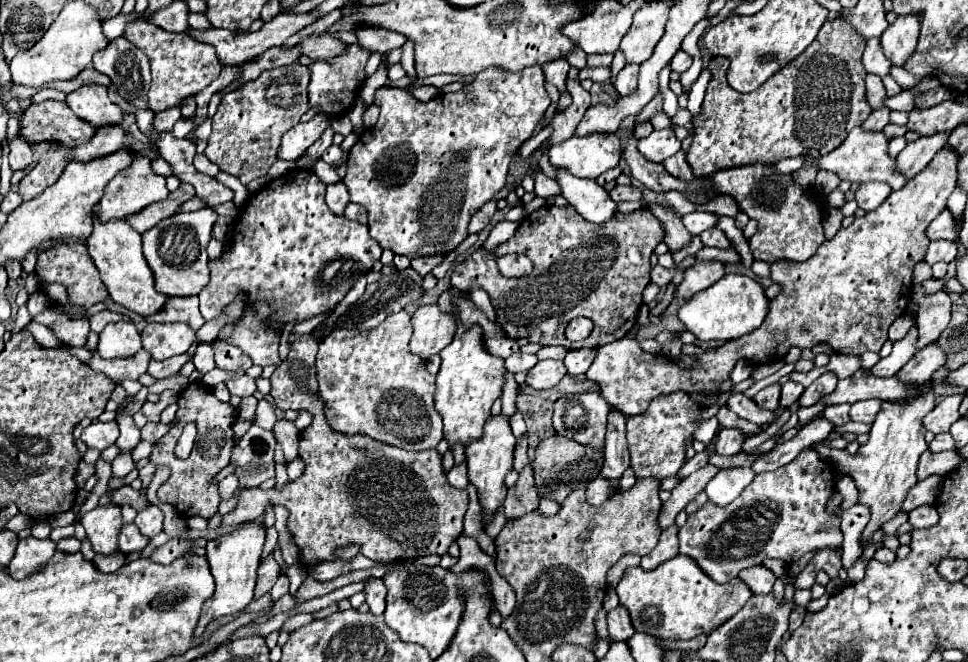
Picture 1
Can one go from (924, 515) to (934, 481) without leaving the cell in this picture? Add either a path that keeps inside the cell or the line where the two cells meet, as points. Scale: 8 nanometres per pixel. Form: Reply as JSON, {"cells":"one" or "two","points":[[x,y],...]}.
{"cells":"two","points":[[908,513],[911,512],[911,510],[914,510],[915,508],[918,508],[922,505],[936,505]]}

